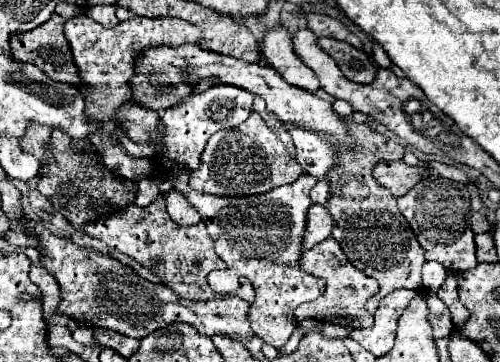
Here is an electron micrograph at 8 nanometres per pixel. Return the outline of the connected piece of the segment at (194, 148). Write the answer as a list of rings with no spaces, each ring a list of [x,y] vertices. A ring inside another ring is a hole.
[[[224,84],[212,86],[200,94],[192,94],[186,102],[174,108],[168,108],[160,116],[160,124],[158,124],[160,132],[152,134],[150,142],[132,142],[124,134],[112,134],[110,142],[124,146],[124,150],[128,150],[132,158],[150,158],[154,164],[158,164],[158,157],[162,156],[164,160],[172,160],[186,166],[188,170],[198,170],[200,156],[204,152],[208,138],[218,130],[240,126],[240,122],[244,122],[252,112],[252,102],[254,102],[254,96],[248,94],[246,90],[238,90],[236,86],[232,88]]]

